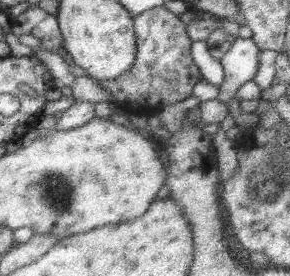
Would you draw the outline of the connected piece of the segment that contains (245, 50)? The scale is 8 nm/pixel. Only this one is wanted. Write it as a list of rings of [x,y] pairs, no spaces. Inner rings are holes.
[[[235,38],[232,47],[221,57],[224,81],[219,89],[217,100],[228,107],[229,100],[235,97],[236,90],[247,81],[253,80],[258,69],[260,50],[251,39]]]

